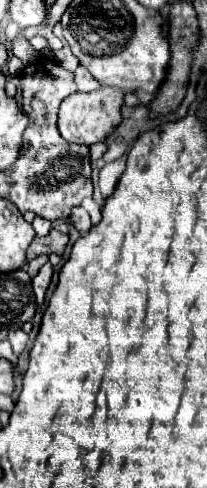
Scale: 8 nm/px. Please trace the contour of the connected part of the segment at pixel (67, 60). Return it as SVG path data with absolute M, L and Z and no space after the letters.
M70 48L56 50L56 52L54 52L54 56L56 56L56 62L58 62L60 66L64 66L66 70L70 70L70 72L74 72L74 70L78 68L78 58L70 52Z

